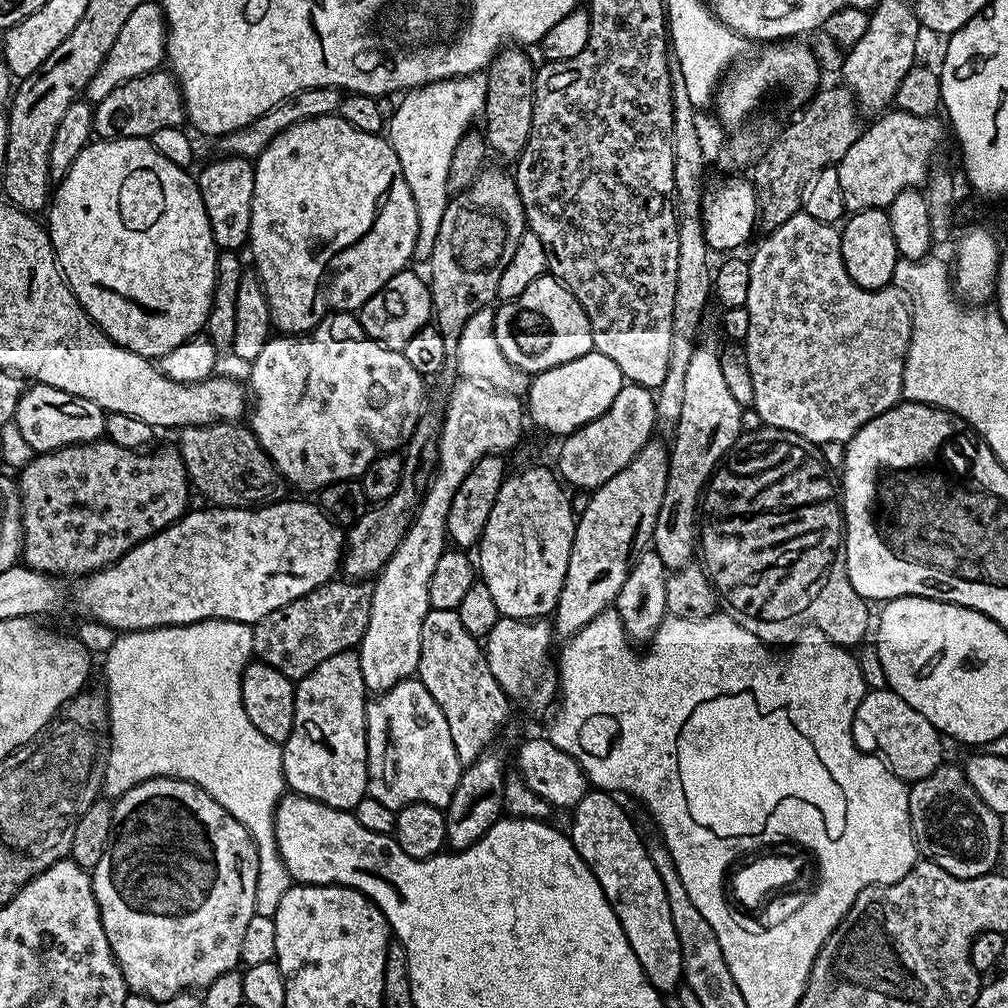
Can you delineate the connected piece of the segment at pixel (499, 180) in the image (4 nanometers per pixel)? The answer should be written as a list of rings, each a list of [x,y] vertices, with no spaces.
[[[485,167],[465,192],[459,193],[446,206],[442,222],[438,226],[438,238],[434,242],[430,261],[430,287],[434,323],[444,335],[448,349],[455,349],[456,340],[462,334],[462,326],[466,326],[468,319],[478,310],[489,307],[497,299],[498,278],[502,278],[502,270],[506,270],[510,258],[514,258],[514,250],[518,250],[518,241],[522,239],[524,231],[524,207],[516,189],[515,179],[509,173],[507,176],[500,168]]]

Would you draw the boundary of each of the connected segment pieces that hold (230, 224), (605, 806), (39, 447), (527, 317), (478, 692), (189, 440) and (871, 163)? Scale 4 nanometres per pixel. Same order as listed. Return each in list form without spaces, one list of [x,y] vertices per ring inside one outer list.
[[[221,155],[220,160],[212,160],[201,172],[198,172],[198,183],[206,214],[210,218],[210,230],[220,250],[240,250],[248,242],[250,234],[250,210],[254,202],[253,161],[242,156]]]
[[[589,790],[571,809],[572,832],[570,839],[578,854],[588,863],[589,870],[598,878],[634,954],[638,954],[638,962],[646,974],[648,981],[661,994],[672,994],[681,987],[684,978],[682,966],[682,946],[678,946],[678,933],[674,930],[674,922],[670,918],[670,901],[666,898],[666,886],[662,886],[662,878],[658,878],[658,870],[654,870],[654,862],[650,862],[645,841],[640,841],[636,828],[630,817],[624,813],[617,797],[603,790]]]
[[[33,383],[25,387],[24,393],[18,398],[15,423],[33,453],[39,454],[101,439],[104,436],[105,415],[104,409],[90,402],[90,398],[78,398],[78,394],[66,394],[66,390]]]
[[[551,274],[534,278],[534,282],[530,282],[530,286],[522,290],[522,294],[518,294],[518,298],[503,301],[496,308],[494,334],[498,338],[498,350],[506,354],[506,359],[510,363],[529,374],[537,374],[548,371],[552,367],[562,366],[593,351],[592,327],[586,318],[586,310],[582,310],[582,306],[576,301],[574,294],[570,294],[565,284],[560,283]]]
[[[432,608],[422,622],[420,667],[418,678],[430,690],[430,698],[438,702],[454,738],[454,750],[461,765],[472,764],[493,747],[492,739],[508,720],[508,695],[500,689],[494,674],[490,674],[488,657],[481,641],[462,626],[455,610]]]
[[[224,421],[204,427],[186,427],[179,429],[178,436],[176,444],[191,485],[215,507],[261,507],[285,497],[288,488],[284,478],[247,425]]]
[[[888,110],[873,120],[876,121],[861,131],[858,142],[854,142],[835,165],[838,182],[842,182],[844,207],[849,213],[871,208],[887,210],[902,190],[920,188],[930,175],[932,159],[944,140],[944,132],[946,136],[945,121],[936,116],[915,116]]]

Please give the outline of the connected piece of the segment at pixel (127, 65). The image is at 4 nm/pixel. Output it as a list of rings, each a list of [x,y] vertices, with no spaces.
[[[142,2],[126,18],[122,25],[122,34],[118,34],[118,42],[110,46],[110,54],[106,54],[106,62],[98,66],[98,74],[90,78],[86,89],[86,96],[89,101],[95,102],[106,98],[110,90],[122,86],[122,82],[130,82],[139,76],[145,76],[157,71],[165,63],[166,49],[168,46],[168,26],[164,19],[164,10],[159,3]]]

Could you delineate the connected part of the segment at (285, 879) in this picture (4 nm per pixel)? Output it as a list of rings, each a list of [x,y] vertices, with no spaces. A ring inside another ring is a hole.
[[[203,620],[193,624],[179,624],[178,626],[166,626],[165,628],[125,632],[115,637],[117,640],[109,646],[108,657],[104,660],[104,680],[108,684],[114,683],[120,668],[128,668],[133,664],[136,667],[136,704],[138,707],[145,708],[148,711],[148,716],[138,717],[136,724],[140,728],[160,728],[160,736],[139,736],[136,733],[135,726],[131,724],[131,710],[128,708],[122,709],[120,712],[120,728],[113,727],[110,732],[111,740],[108,746],[108,761],[104,771],[102,792],[105,797],[119,798],[122,794],[130,791],[135,784],[141,784],[147,780],[157,780],[159,776],[165,776],[171,780],[185,780],[191,784],[197,784],[202,790],[206,790],[206,794],[210,794],[210,798],[214,798],[214,802],[218,802],[218,806],[222,806],[234,818],[238,818],[238,822],[242,822],[242,826],[246,826],[246,830],[252,835],[252,841],[256,843],[256,853],[258,854],[258,882],[254,890],[256,915],[275,917],[278,906],[282,903],[282,897],[286,895],[286,890],[290,890],[294,883],[292,875],[288,873],[282,858],[278,854],[275,834],[276,807],[280,805],[280,797],[285,795],[286,792],[284,753],[281,745],[270,742],[270,738],[266,738],[266,734],[261,734],[254,727],[254,722],[250,722],[250,718],[246,718],[246,706],[242,706],[242,682],[240,679],[244,673],[244,667],[248,665],[252,656],[252,630],[253,625],[234,622],[233,620]]]

